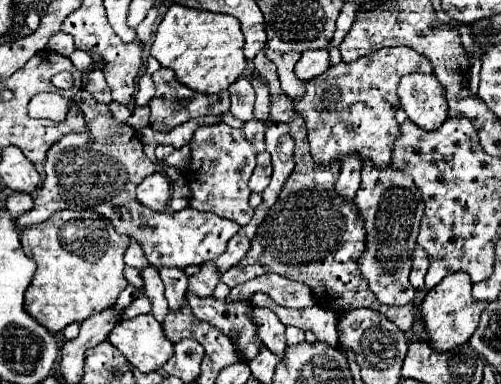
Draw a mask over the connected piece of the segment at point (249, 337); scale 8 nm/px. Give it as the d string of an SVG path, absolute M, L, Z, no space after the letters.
M185 292L185 298L199 320L217 326L227 336L239 336L237 346L241 348L241 356L245 356L245 360L253 358L259 352L261 340L257 338L257 328L249 316L249 302L225 304L225 300L215 300L213 296L201 298L193 292Z

